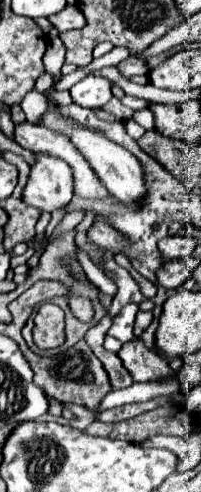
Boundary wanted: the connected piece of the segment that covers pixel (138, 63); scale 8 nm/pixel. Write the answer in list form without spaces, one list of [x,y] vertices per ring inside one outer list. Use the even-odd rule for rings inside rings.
[[[132,55],[132,57],[128,57],[126,61],[122,61],[120,65],[118,65],[118,71],[126,77],[126,79],[130,79],[132,75],[148,75],[148,65],[146,65],[146,61],[140,57],[140,55]]]

